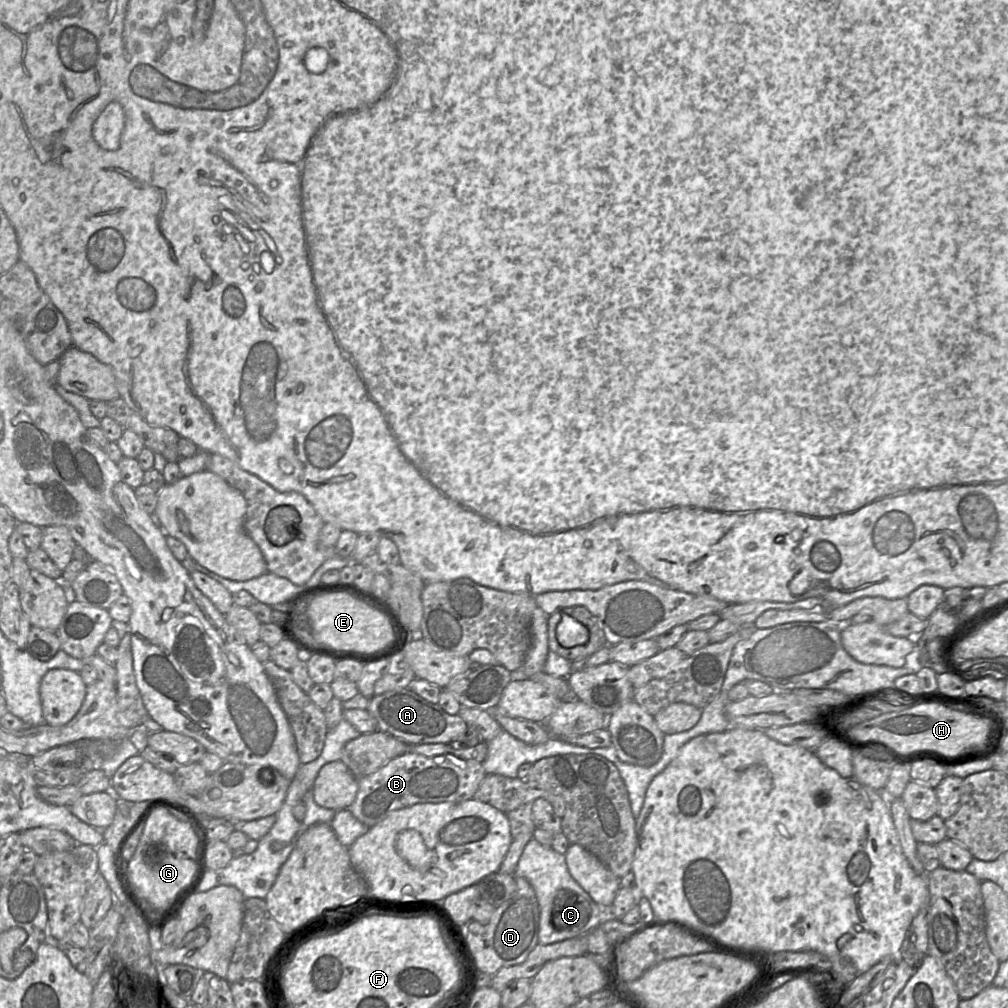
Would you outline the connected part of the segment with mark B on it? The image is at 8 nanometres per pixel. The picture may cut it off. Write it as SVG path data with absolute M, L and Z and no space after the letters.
M413 752L397 756L376 772L358 780L357 795L348 810L370 828L391 812L415 804L462 802L473 799L486 776L482 763L452 758L457 757L426 757Z

